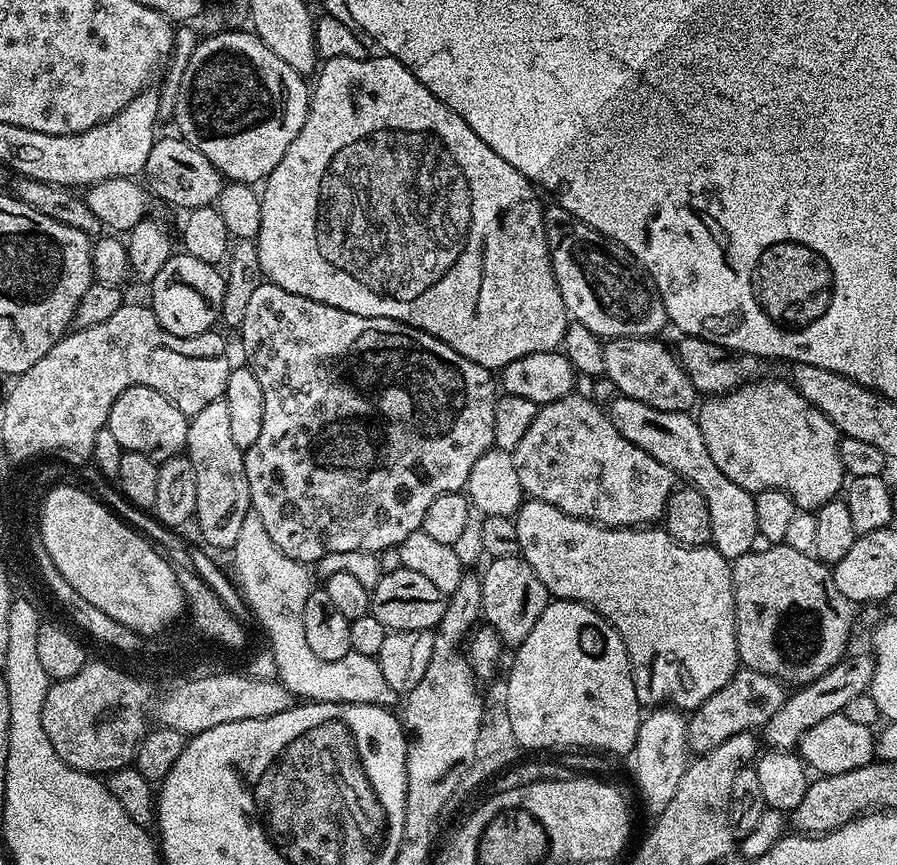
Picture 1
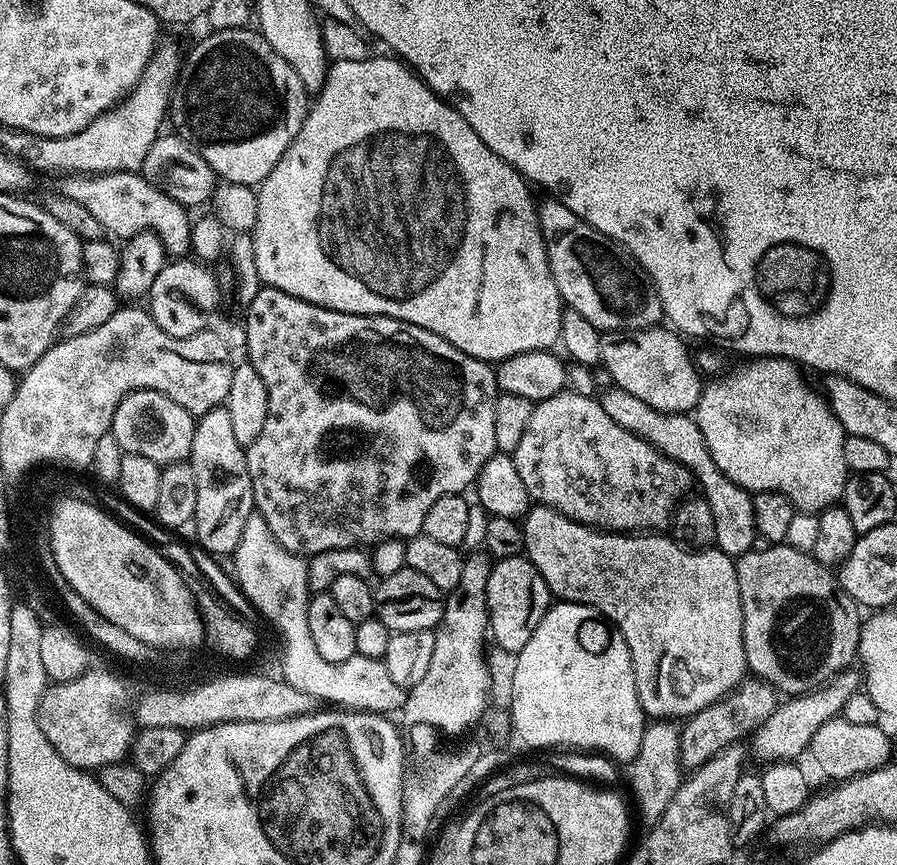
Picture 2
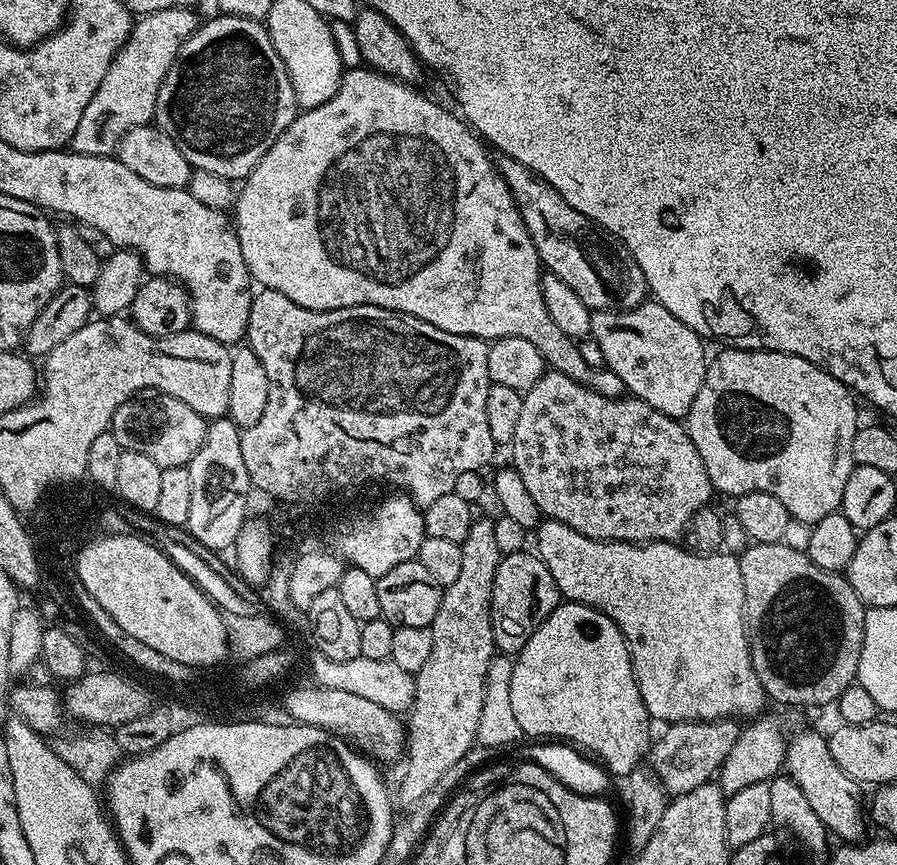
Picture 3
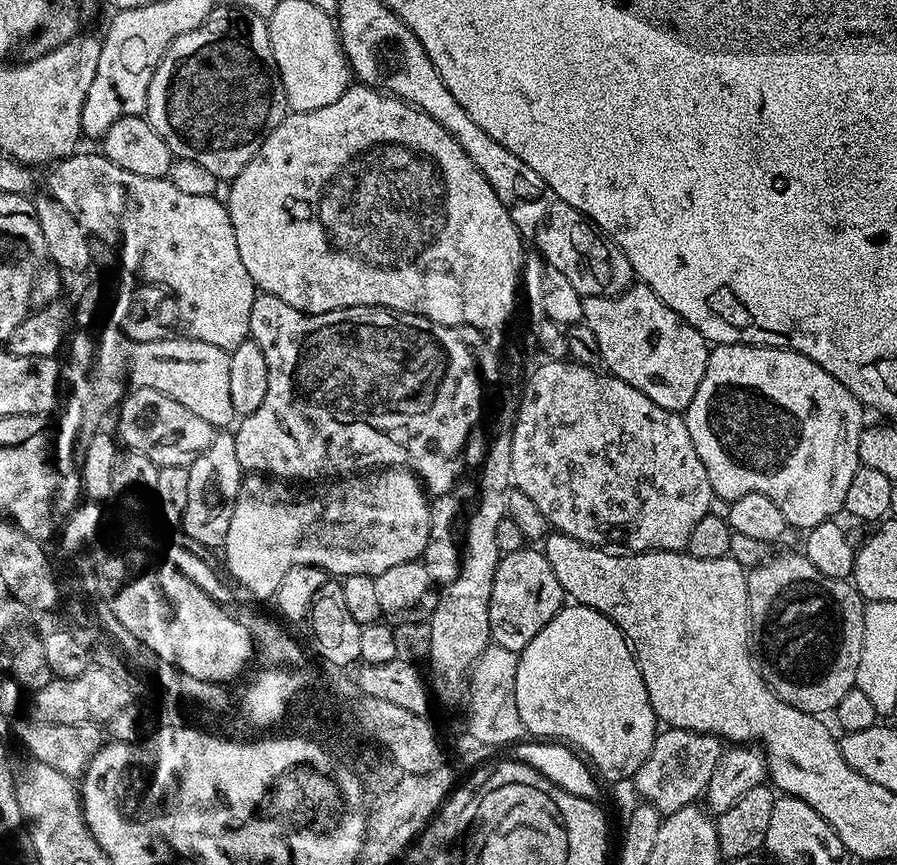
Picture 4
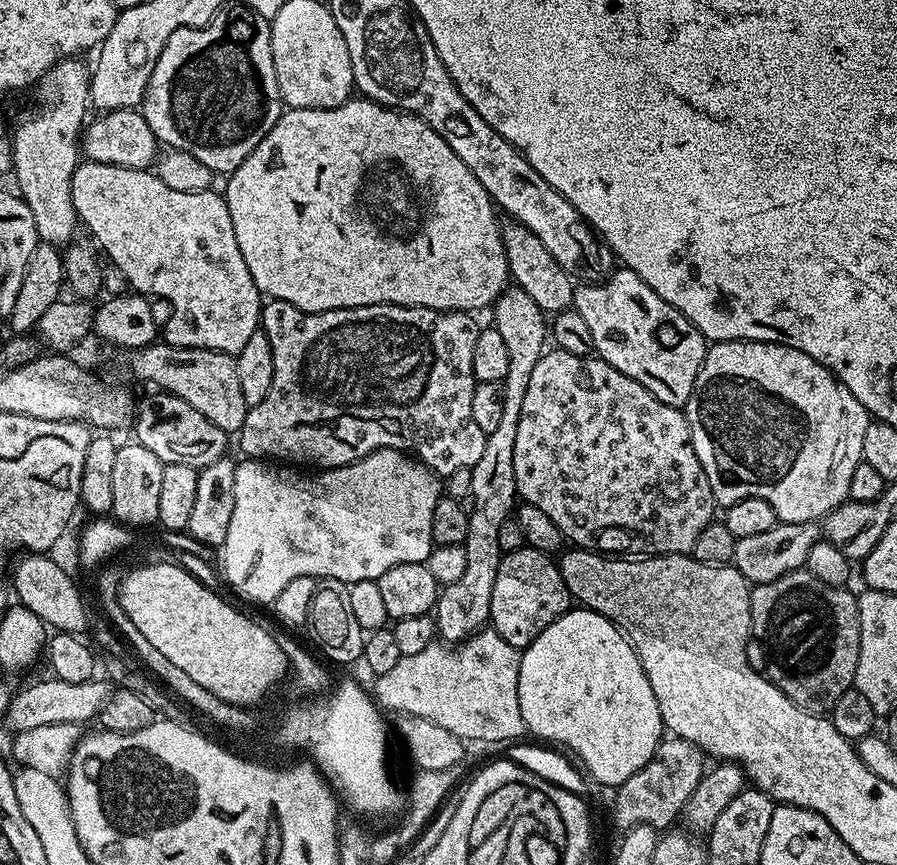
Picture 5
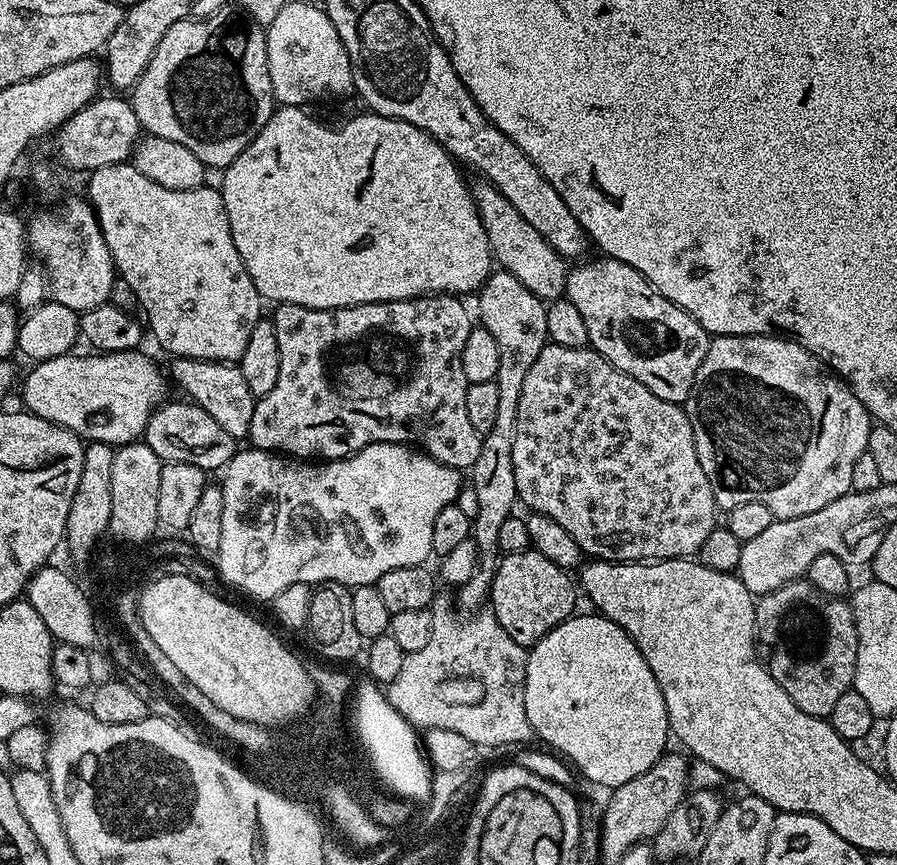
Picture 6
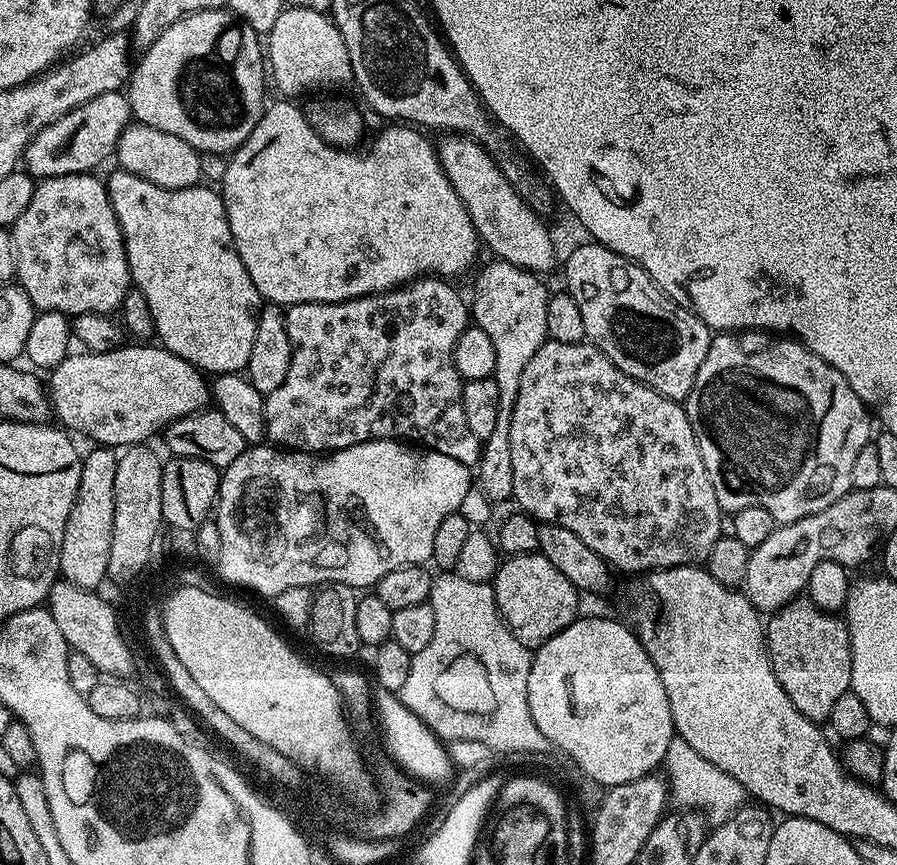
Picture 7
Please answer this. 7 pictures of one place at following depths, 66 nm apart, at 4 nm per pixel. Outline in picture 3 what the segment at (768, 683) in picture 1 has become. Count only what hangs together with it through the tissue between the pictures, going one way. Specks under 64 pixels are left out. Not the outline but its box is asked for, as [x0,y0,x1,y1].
[647,718,741,797]

